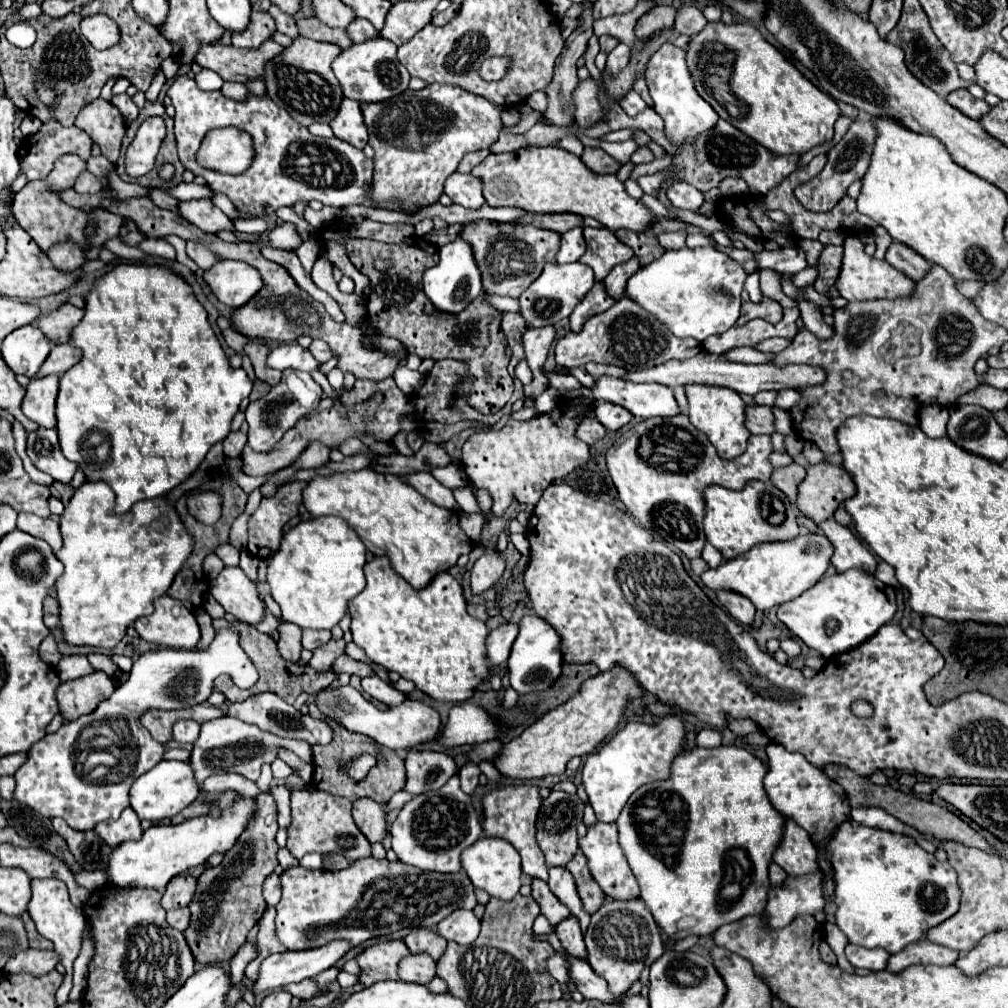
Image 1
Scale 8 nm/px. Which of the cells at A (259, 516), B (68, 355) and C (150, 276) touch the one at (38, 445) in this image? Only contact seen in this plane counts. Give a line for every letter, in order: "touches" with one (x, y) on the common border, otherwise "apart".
A: apart
B: apart
C: touches (63, 453)

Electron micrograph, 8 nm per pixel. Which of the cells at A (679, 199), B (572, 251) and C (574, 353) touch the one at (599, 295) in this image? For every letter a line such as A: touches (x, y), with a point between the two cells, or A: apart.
A: apart
B: apart
C: touches (591, 317)

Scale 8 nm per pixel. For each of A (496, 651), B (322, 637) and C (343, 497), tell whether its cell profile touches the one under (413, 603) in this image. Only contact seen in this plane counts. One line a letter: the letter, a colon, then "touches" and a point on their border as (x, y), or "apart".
A: touches (486, 648)
B: apart
C: touches (404, 579)

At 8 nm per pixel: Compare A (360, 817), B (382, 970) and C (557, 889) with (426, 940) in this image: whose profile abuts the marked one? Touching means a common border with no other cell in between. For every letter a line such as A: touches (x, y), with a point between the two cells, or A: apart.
A: apart
B: touches (406, 945)
C: apart

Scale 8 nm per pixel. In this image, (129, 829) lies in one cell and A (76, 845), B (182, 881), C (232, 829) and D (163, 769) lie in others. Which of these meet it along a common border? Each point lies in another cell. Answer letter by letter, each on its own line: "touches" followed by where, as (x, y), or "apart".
A: touches (102, 839)
B: apart
C: touches (129, 840)
D: touches (135, 813)

